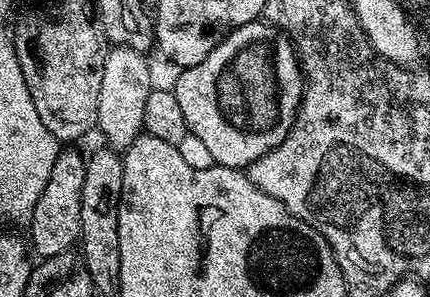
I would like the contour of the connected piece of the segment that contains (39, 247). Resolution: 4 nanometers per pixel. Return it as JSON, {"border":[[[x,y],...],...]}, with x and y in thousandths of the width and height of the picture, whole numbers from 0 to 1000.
{"border":[[[174,502],[140,505],[123,582],[114,582],[114,609],[95,663],[86,663],[86,690],[72,721],[67,818],[91,865],[158,852],[167,842],[165,828],[172,818],[177,828],[188,805],[188,623],[198,623],[202,539],[165,505]]]}

